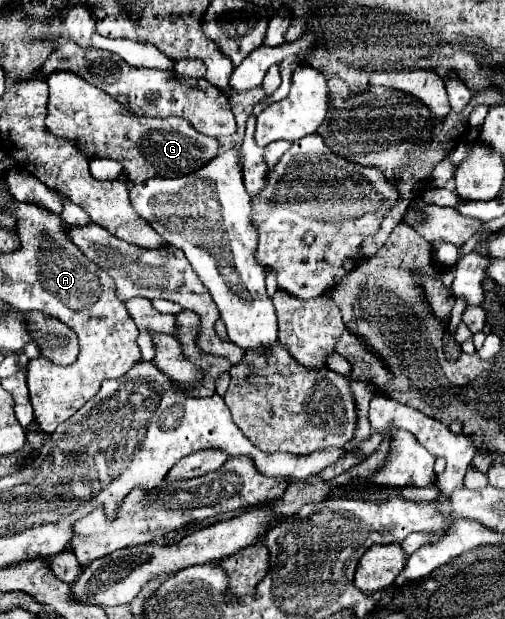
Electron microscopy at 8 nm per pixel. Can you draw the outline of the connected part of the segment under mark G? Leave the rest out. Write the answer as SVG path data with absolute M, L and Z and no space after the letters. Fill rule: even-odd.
M54 72L48 76L50 96L48 96L48 116L46 116L46 128L58 136L58 138L70 138L78 142L78 150L86 158L110 158L118 160L130 174L130 180L144 182L154 176L162 178L174 178L188 172L198 170L206 162L210 162L216 156L216 150L220 148L220 142L216 138L202 136L196 132L196 128L182 118L146 118L146 116L134 116L134 112L126 112L110 94L102 92L100 88L94 88L80 76L72 72Z

